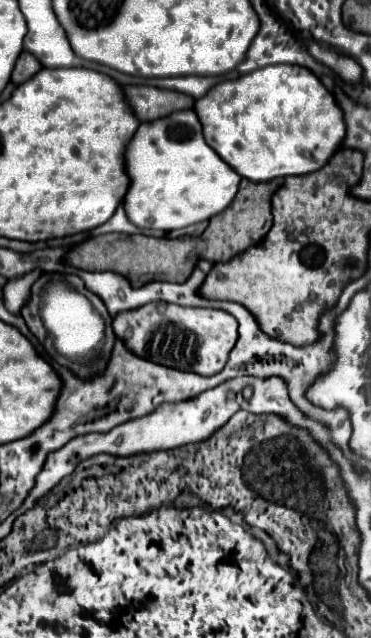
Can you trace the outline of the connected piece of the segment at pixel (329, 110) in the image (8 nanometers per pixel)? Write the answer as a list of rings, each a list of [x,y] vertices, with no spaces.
[[[271,65],[236,80],[224,80],[198,98],[192,110],[200,118],[206,144],[242,178],[252,182],[268,182],[278,176],[302,176],[314,172],[328,162],[344,136],[342,110],[336,106],[334,96],[322,86],[322,82],[304,66]]]

